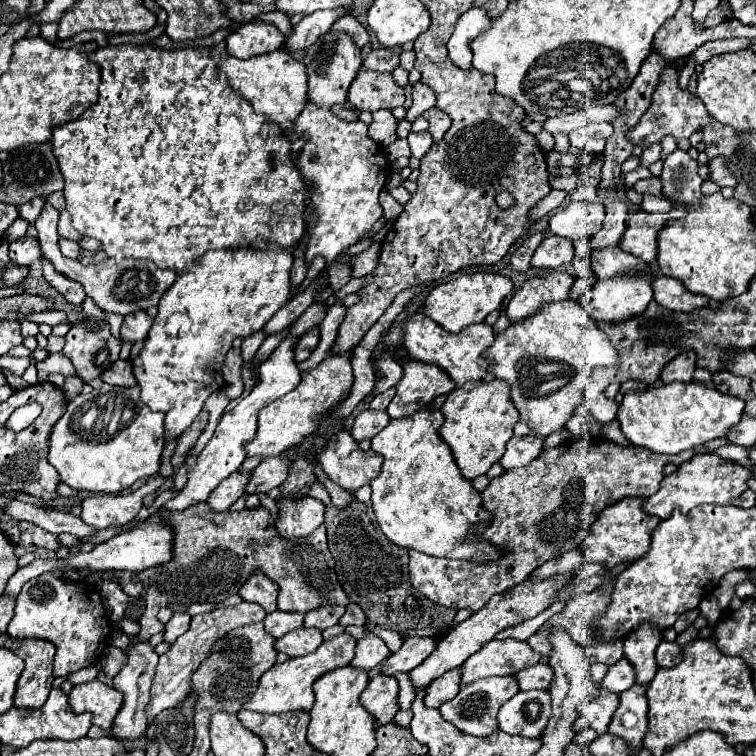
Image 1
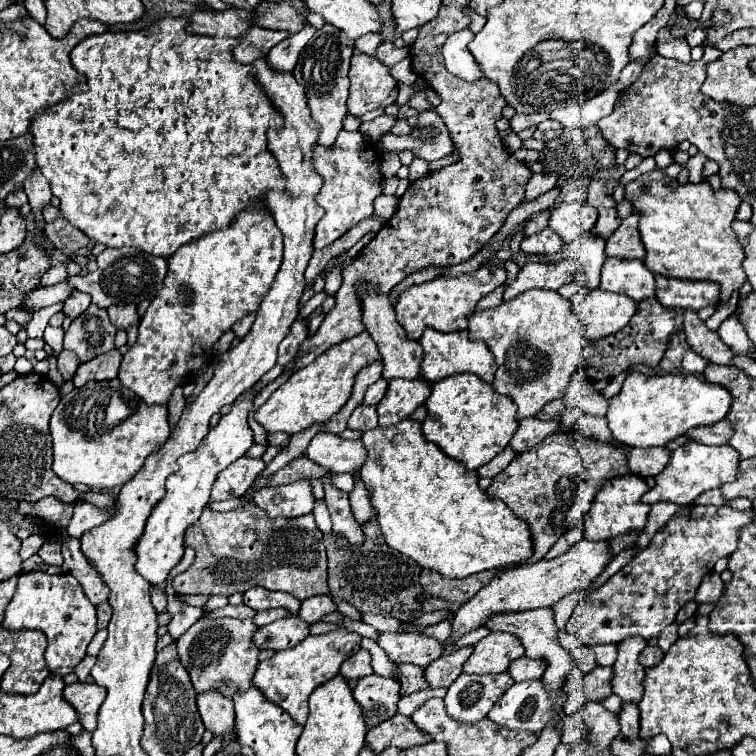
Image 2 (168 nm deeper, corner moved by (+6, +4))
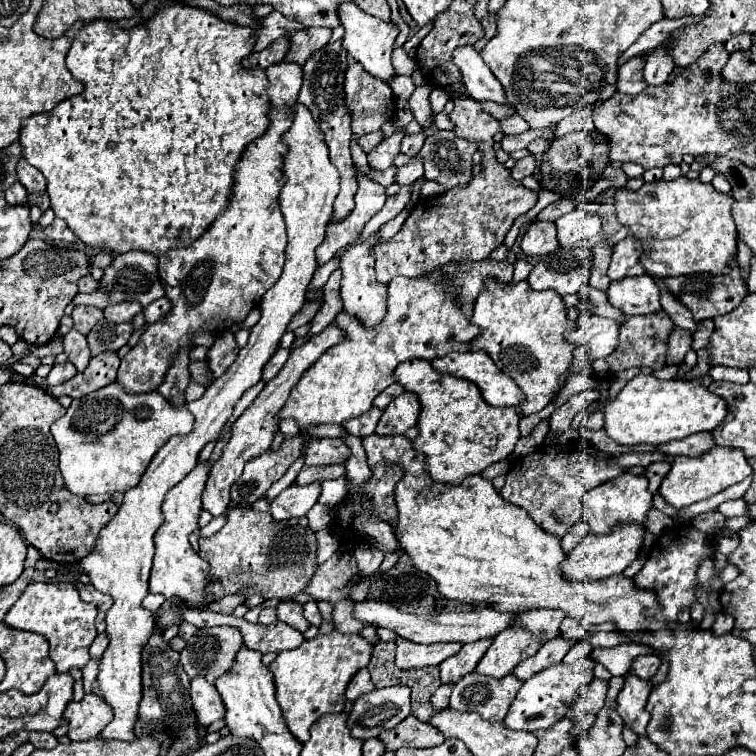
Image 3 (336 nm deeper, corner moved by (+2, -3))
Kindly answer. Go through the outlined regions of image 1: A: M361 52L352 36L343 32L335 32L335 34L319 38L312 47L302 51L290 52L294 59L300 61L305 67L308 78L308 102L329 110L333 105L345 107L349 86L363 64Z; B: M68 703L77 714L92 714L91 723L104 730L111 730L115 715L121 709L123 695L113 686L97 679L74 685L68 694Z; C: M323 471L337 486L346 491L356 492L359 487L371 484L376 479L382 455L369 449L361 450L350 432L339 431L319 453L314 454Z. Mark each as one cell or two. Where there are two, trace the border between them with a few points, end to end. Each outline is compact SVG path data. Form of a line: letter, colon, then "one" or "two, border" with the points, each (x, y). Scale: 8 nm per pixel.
A: one
B: one
C: one

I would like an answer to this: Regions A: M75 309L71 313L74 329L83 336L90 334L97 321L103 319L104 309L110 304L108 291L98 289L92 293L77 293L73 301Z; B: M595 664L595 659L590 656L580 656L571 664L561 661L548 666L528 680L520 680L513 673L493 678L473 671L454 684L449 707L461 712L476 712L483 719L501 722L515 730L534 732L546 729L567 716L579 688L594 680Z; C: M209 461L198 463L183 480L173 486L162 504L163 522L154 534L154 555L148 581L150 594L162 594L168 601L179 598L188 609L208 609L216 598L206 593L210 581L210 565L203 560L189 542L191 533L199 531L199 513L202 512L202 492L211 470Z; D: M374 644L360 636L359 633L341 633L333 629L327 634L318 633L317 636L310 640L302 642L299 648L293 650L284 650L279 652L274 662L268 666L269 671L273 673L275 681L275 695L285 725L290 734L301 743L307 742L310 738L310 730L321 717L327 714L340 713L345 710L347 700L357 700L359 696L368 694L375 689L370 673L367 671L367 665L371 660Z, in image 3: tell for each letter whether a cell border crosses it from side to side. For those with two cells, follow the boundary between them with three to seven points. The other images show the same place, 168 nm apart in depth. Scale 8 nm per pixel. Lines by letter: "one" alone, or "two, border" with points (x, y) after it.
A: two, border (75, 305), (91, 304), (103, 311)
B: two, border (524, 680), (519, 686), (502, 722)
C: one
D: two, border (366, 667), (363, 667), (346, 685), (344, 696), (347, 699)

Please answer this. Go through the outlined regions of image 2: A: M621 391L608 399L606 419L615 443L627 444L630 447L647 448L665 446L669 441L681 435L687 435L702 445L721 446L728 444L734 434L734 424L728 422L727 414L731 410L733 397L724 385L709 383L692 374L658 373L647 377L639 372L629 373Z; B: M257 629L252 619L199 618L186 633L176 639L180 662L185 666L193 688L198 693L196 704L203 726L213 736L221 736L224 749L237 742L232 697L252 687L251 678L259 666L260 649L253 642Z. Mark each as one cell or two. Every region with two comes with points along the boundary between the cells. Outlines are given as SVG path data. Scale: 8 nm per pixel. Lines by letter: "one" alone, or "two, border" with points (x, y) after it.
A: two, border (726, 418), (718, 420), (713, 425), (698, 426), (687, 433)
B: two, border (198, 694), (218, 691), (224, 696), (231, 698)

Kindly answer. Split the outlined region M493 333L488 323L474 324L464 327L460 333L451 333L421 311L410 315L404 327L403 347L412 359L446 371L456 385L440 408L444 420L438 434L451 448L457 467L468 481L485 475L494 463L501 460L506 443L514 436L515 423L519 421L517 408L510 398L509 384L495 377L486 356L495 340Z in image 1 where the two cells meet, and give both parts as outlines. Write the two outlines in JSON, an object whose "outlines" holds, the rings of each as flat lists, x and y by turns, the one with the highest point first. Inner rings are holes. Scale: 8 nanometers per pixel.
{"outlines":[[[418,311,408,318,404,327,403,347,412,359,427,363,446,371,448,378,459,387,469,381,493,381,491,362,486,356,490,344,495,340,492,326,488,323,467,326,460,333,451,333,437,325,433,319]],[[502,379,469,381,456,387,447,395,440,411,443,422,438,434,449,445,457,467,465,480,473,481,485,475,494,463,503,457,506,443,514,436,514,426,519,421,517,408,510,398,510,386]]]}

